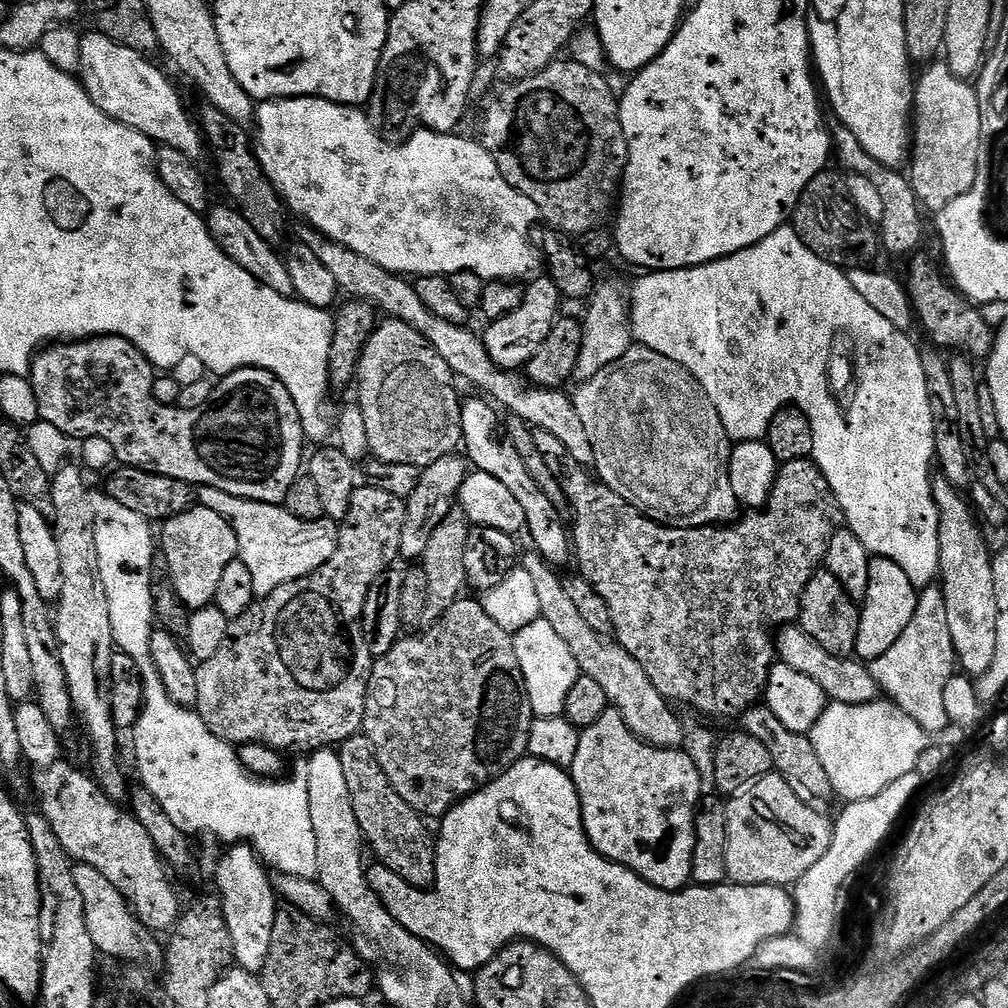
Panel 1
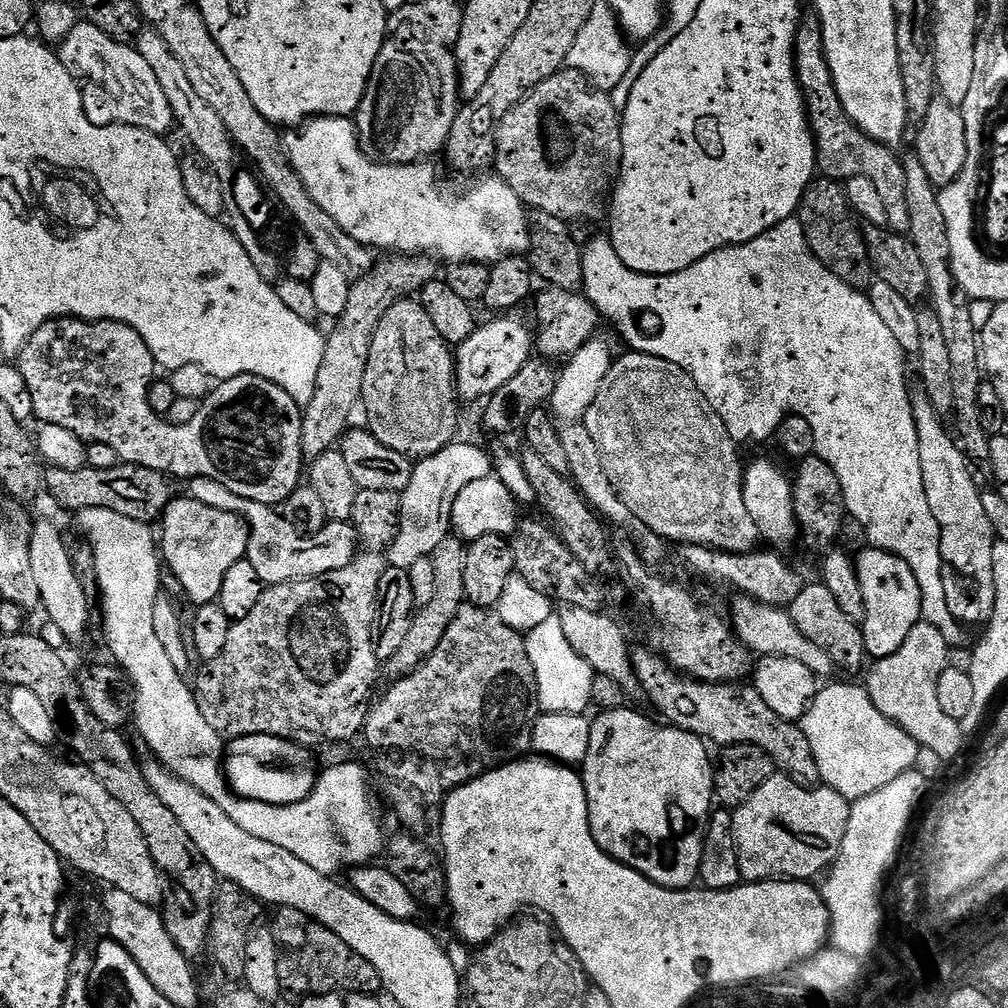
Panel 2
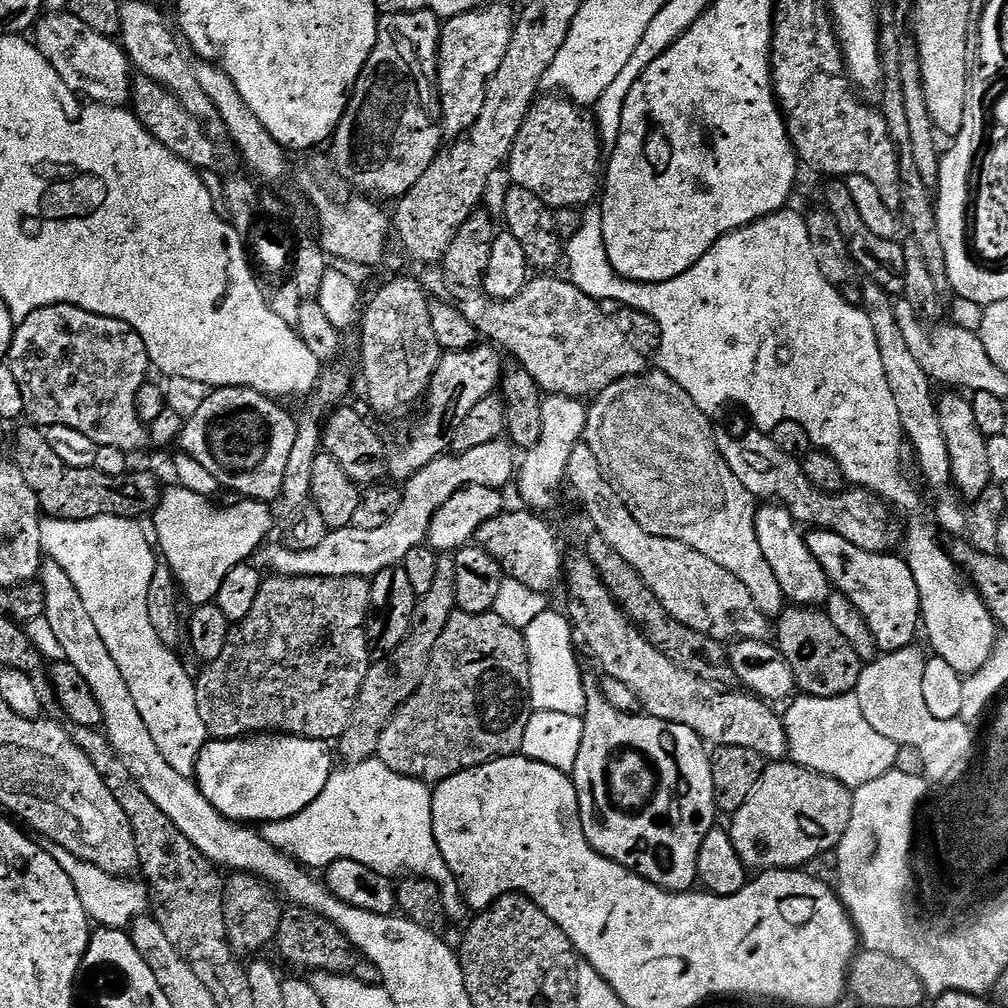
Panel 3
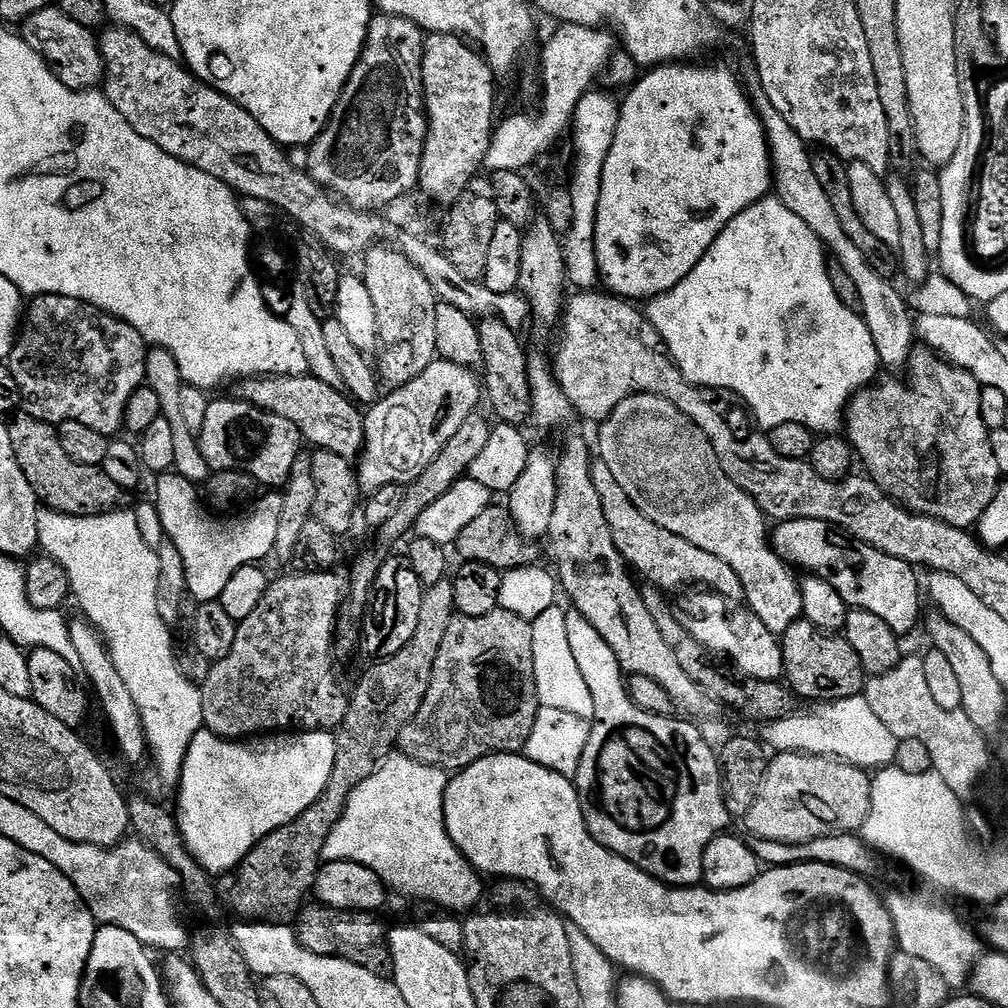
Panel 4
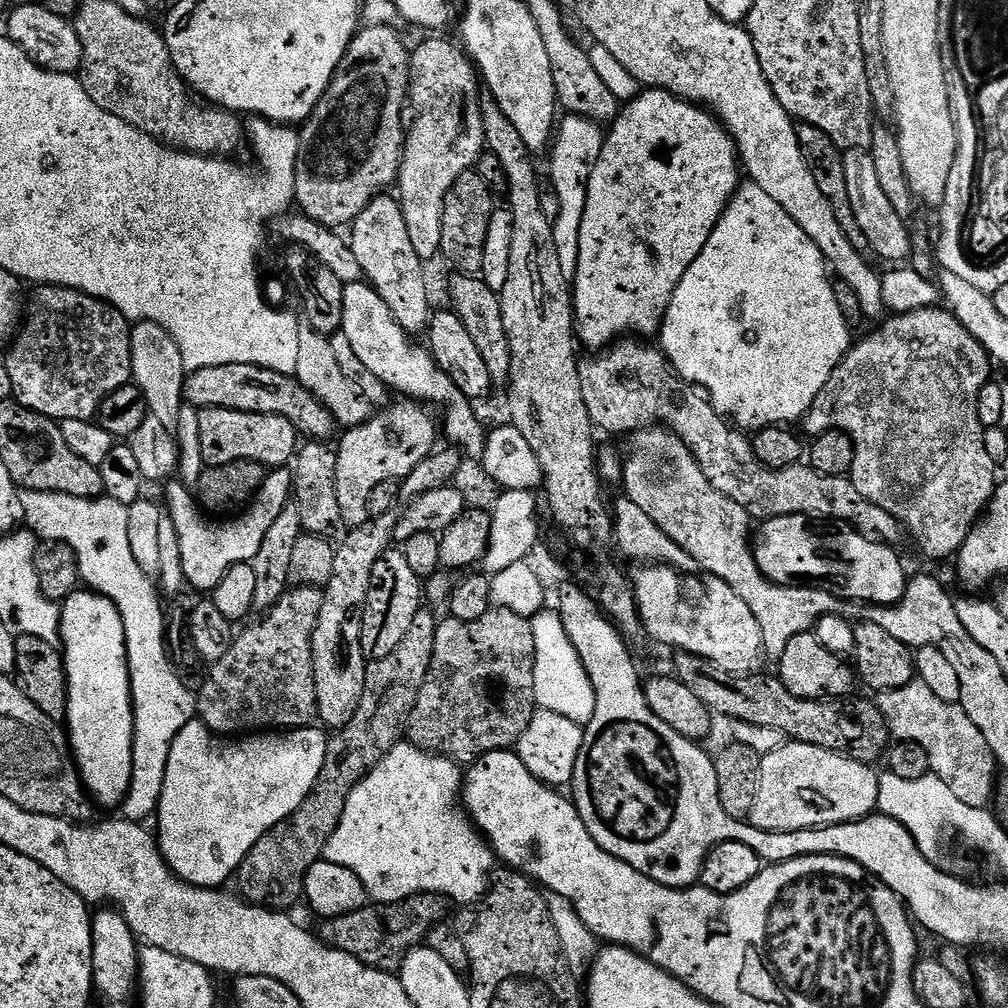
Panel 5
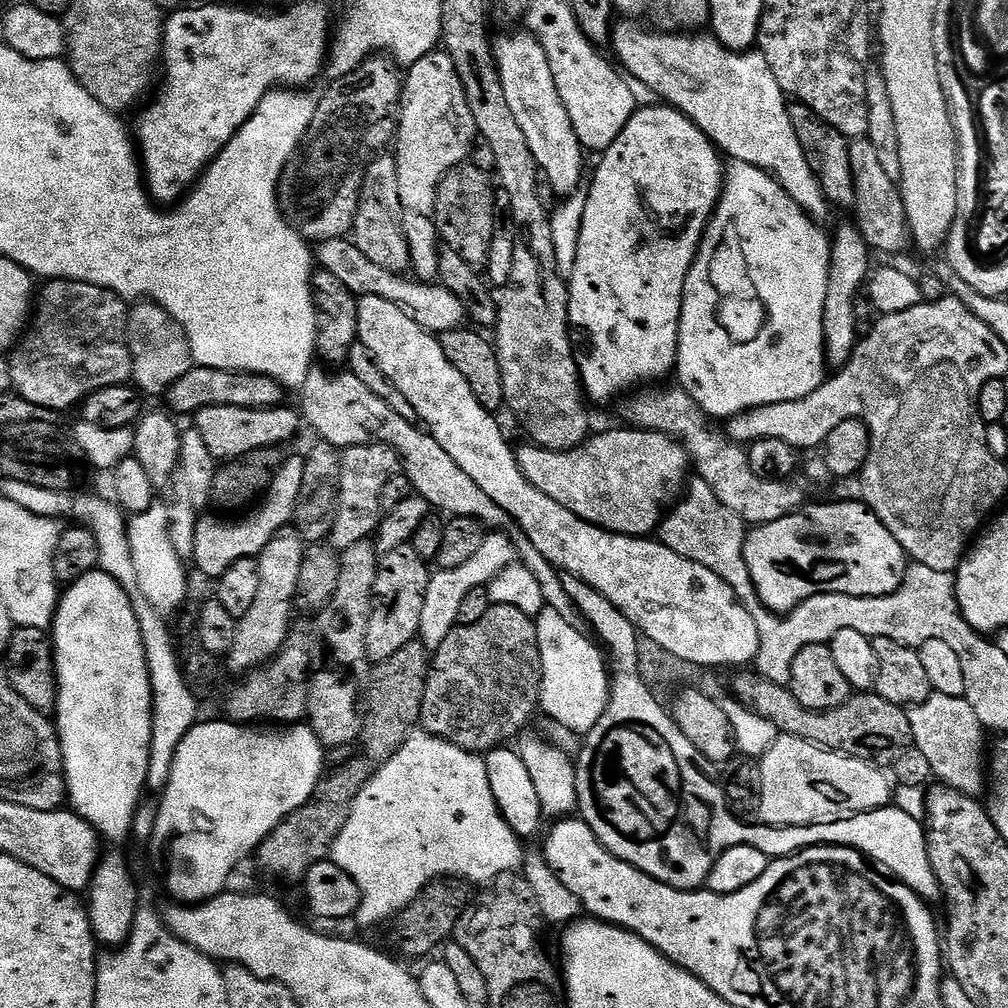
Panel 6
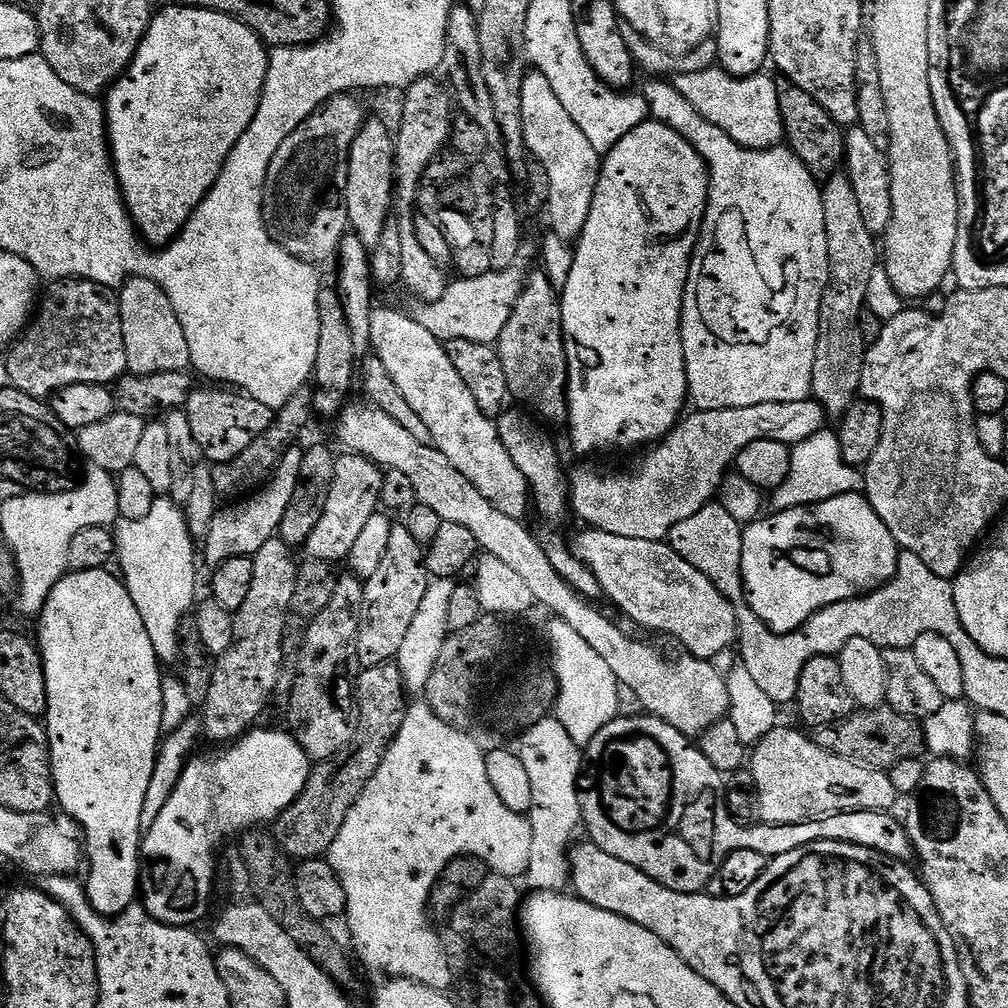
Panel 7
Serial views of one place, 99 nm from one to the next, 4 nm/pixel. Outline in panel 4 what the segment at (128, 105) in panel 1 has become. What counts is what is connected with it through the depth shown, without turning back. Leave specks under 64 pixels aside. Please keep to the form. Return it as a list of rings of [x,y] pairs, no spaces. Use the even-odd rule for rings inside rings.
[[[59,6],[38,10],[22,25],[24,41],[48,63],[52,73],[68,88],[92,90],[104,79],[104,59],[100,53],[97,33],[86,26],[78,26],[74,18],[66,18]]]

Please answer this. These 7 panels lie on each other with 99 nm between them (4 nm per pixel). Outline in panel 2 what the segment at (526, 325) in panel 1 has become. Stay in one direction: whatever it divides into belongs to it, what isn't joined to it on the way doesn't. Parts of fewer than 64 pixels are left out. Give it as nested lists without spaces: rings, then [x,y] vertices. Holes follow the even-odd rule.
[[[492,318],[489,324],[481,323],[454,352],[456,366],[456,394],[461,401],[487,398],[502,390],[522,366],[534,356],[534,332],[520,320]]]

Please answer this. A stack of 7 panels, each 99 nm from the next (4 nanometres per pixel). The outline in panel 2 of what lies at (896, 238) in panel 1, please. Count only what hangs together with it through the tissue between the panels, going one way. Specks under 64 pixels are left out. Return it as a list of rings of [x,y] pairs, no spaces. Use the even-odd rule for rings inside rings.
[[[819,23],[801,26],[796,30],[796,81],[800,83],[800,91],[804,93],[804,111],[808,113],[808,125],[812,128],[812,137],[816,139],[816,167],[829,180],[846,182],[852,176],[867,178],[878,190],[882,203],[886,206],[887,227],[894,232],[907,233],[910,226],[910,213],[906,210],[906,174],[901,157],[895,156],[893,149],[887,144],[880,144],[870,138],[846,114],[842,102],[836,93],[836,87],[830,74],[830,66],[824,53],[824,39]]]

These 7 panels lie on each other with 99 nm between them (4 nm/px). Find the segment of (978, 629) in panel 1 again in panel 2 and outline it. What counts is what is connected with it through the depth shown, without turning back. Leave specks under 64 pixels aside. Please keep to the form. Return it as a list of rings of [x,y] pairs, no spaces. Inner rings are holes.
[[[916,390],[911,393],[910,399],[912,401],[912,413],[914,414],[914,422],[916,423],[916,429],[918,430],[918,462],[922,465],[922,486],[926,490],[926,502],[930,502],[930,510],[934,514],[934,518],[938,522],[938,530],[940,531],[940,553],[944,559],[945,565],[949,569],[952,568],[960,576],[965,576],[966,579],[972,583],[972,604],[968,604],[964,608],[964,616],[962,615],[962,620],[965,625],[976,624],[981,620],[981,622],[987,622],[991,618],[992,611],[994,610],[995,604],[995,582],[994,582],[994,569],[993,569],[993,551],[996,544],[997,538],[995,533],[992,532],[990,519],[986,516],[986,509],[982,506],[982,488],[976,485],[978,482],[977,477],[974,475],[973,469],[970,467],[970,463],[967,457],[964,455],[964,449],[958,443],[957,437],[944,426],[945,421],[939,414],[934,410],[934,406],[930,402],[928,395],[923,392],[923,390]]]

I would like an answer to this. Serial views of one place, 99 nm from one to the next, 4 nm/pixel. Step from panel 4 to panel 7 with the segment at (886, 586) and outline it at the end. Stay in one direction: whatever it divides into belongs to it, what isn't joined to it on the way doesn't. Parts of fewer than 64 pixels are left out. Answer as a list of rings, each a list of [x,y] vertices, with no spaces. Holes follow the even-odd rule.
[[[860,492],[838,494],[834,498],[819,500],[816,504],[807,504],[801,508],[781,508],[773,511],[771,514],[773,516],[767,516],[767,514],[761,515],[743,529],[742,552],[738,561],[738,576],[742,581],[748,605],[752,607],[754,614],[758,614],[760,621],[771,632],[782,633],[798,630],[816,612],[820,612],[823,608],[828,608],[832,604],[852,600],[856,596],[867,596],[869,592],[874,592],[877,588],[883,586],[883,584],[887,584],[896,572],[896,558],[898,555],[896,539],[890,534],[886,522],[882,522],[882,518],[878,518],[878,514],[874,510],[874,506],[870,506],[867,496]]]

